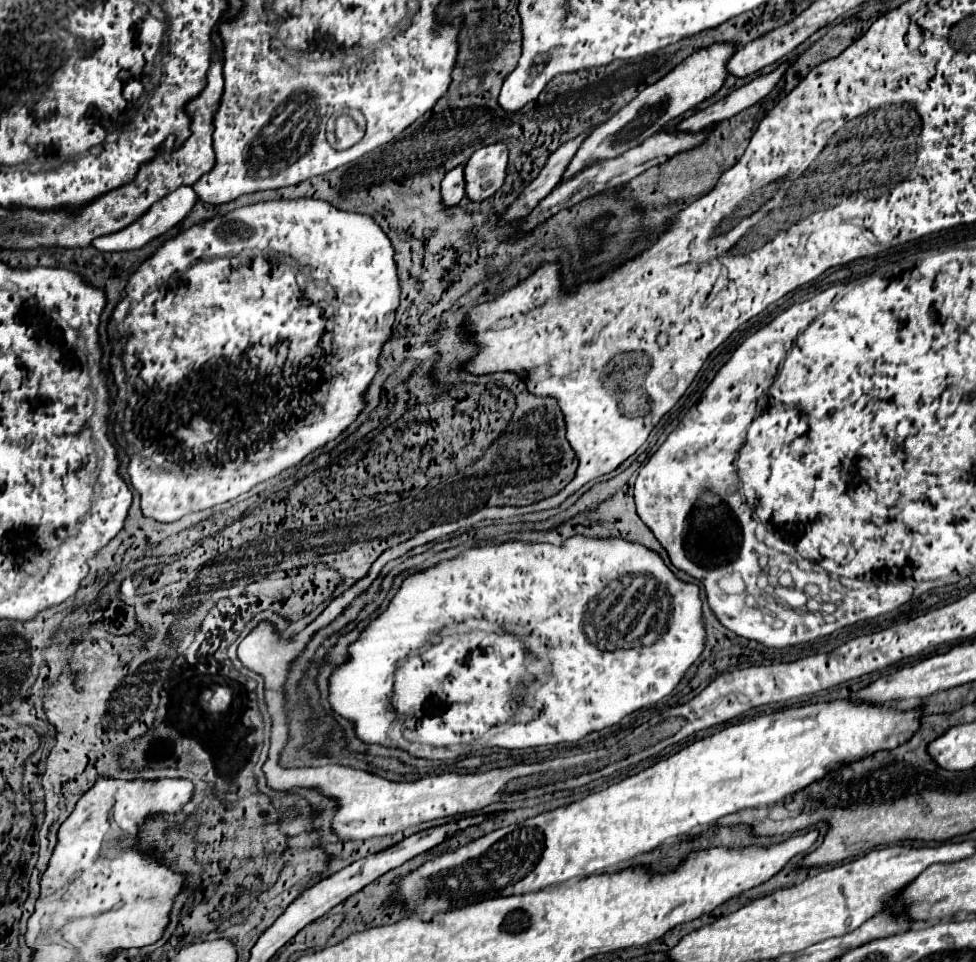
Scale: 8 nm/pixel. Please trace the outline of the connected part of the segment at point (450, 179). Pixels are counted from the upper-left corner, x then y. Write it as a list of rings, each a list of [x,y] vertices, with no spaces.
[[[465,163],[457,165],[455,169],[451,169],[445,175],[443,183],[441,183],[441,197],[443,197],[443,203],[447,207],[457,205],[465,197],[465,193],[463,193],[463,165]]]

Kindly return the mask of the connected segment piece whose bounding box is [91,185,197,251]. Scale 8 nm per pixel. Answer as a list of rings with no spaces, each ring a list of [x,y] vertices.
[[[183,185],[183,187],[175,189],[175,193],[169,193],[167,197],[163,197],[163,201],[157,201],[155,205],[151,205],[151,209],[147,213],[143,213],[143,217],[139,217],[139,221],[135,221],[135,225],[127,225],[127,229],[121,229],[119,233],[109,233],[107,237],[97,237],[95,241],[91,241],[91,245],[99,251],[133,251],[133,249],[141,249],[145,243],[149,243],[151,239],[167,233],[181,219],[185,219],[185,215],[191,211],[195,201],[197,201],[195,191],[191,187]]]

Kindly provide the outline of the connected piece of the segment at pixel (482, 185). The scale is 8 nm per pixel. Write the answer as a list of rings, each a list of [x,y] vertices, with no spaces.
[[[493,143],[477,149],[465,165],[465,193],[471,201],[491,197],[505,181],[507,145]]]

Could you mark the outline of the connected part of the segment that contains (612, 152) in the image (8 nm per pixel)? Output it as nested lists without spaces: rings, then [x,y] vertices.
[[[709,45],[707,49],[695,51],[691,57],[687,57],[683,65],[677,65],[675,69],[671,69],[667,77],[661,77],[659,81],[655,81],[655,85],[649,85],[647,89],[643,89],[629,105],[625,105],[609,121],[597,127],[595,133],[591,133],[591,137],[585,139],[585,143],[579,147],[579,151],[571,159],[571,165],[567,167],[563,179],[575,177],[579,171],[583,171],[595,161],[619,157],[633,145],[639,145],[653,133],[661,131],[665,123],[669,123],[671,119],[683,115],[689,109],[695,109],[699,103],[715,95],[729,75],[727,59],[733,57],[733,53],[735,53],[735,45]]]

